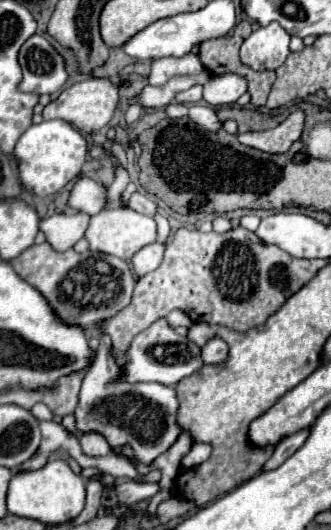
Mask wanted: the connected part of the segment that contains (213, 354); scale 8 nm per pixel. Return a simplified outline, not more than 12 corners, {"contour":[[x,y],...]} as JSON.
{"contour":[[212,337],[202,347],[204,363],[222,363],[228,357],[228,345]]}

